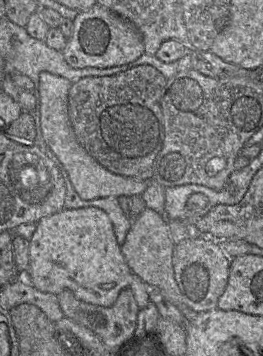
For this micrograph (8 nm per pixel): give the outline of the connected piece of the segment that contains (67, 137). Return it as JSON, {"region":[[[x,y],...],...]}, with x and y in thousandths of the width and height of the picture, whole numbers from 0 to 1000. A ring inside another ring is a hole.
{"region":[[[163,199],[148,211],[152,354],[163,388],[259,489],[266,511],[316,562],[418,551],[529,548],[555,534],[563,508],[433,489],[380,463],[297,399],[259,320],[259,267],[270,230],[232,213]]]}

